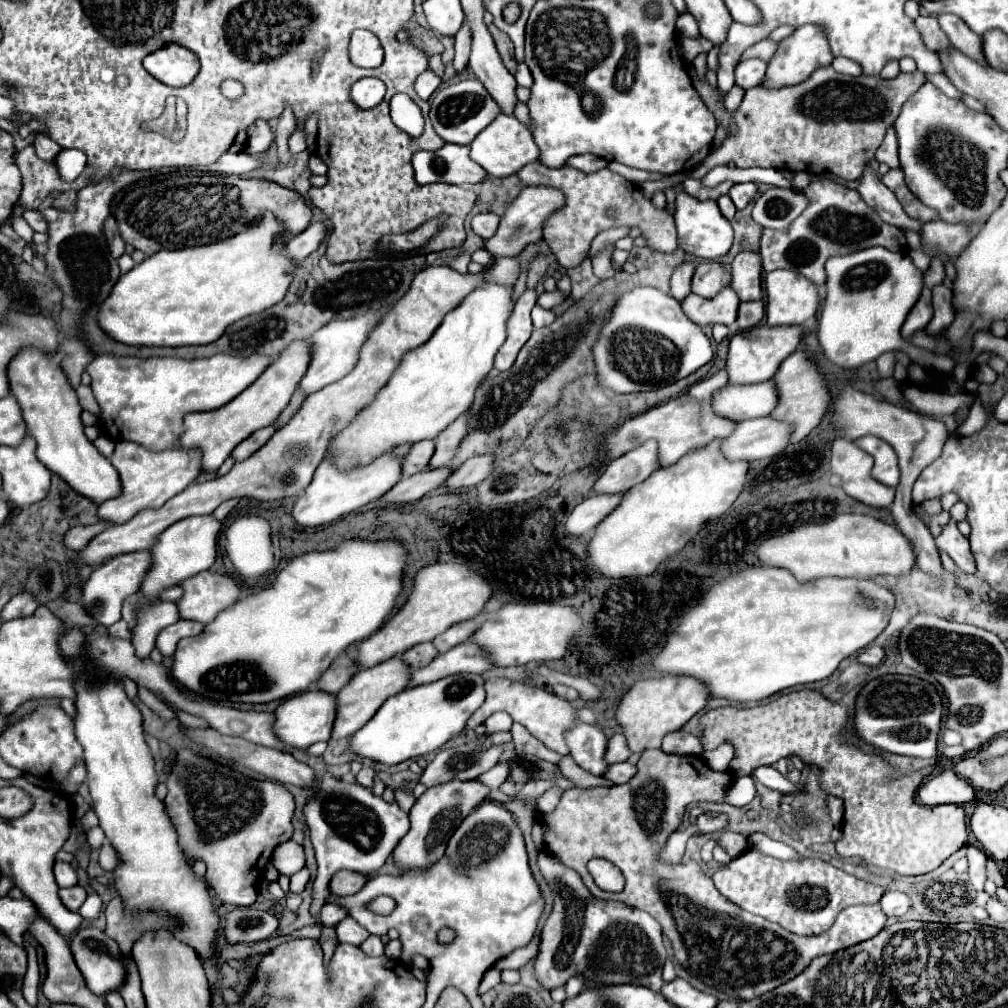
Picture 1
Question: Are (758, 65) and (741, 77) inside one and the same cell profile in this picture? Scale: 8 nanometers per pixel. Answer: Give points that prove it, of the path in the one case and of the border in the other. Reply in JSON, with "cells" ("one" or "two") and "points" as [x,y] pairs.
{"cells":"one","points":[[742,71]]}

